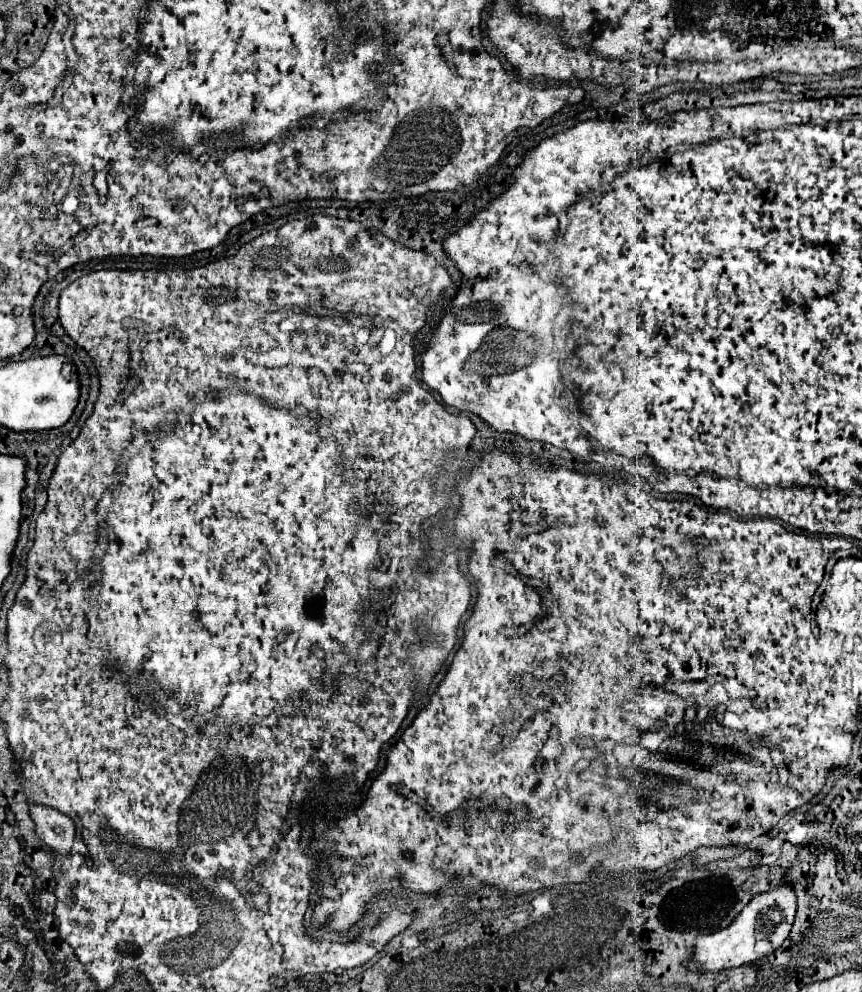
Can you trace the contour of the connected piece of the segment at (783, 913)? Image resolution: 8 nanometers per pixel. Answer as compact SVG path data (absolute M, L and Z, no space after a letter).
M779 884L765 894L757 894L727 928L717 930L713 934L703 934L695 940L689 970L695 968L703 974L707 972L717 974L723 970L733 970L751 964L763 956L769 956L789 936L795 910L797 910L797 896L787 884Z

